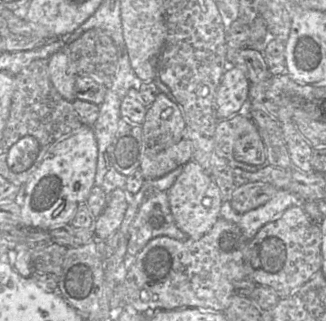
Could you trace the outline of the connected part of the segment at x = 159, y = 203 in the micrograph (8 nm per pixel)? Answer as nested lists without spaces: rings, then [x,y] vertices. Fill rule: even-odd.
[[[154,190],[145,196],[130,225],[124,267],[129,269],[138,253],[151,239],[158,236],[167,236],[179,241],[189,239],[175,224],[167,192]]]

